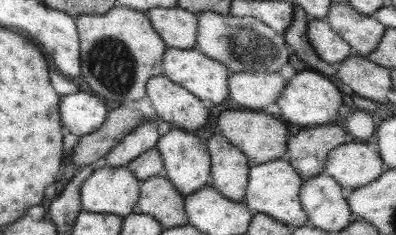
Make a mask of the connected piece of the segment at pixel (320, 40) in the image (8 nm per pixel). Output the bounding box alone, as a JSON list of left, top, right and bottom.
[306,18,354,64]

